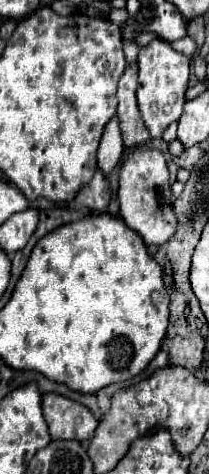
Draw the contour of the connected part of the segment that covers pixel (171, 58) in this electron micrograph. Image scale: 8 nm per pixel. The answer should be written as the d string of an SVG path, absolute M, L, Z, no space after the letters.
M155 38L139 50L137 64L139 64L139 82L137 82L139 110L141 110L141 116L145 120L145 126L151 132L151 138L157 140L163 136L165 128L173 120L179 120L179 116L183 112L191 62L183 54L175 52L167 40Z

